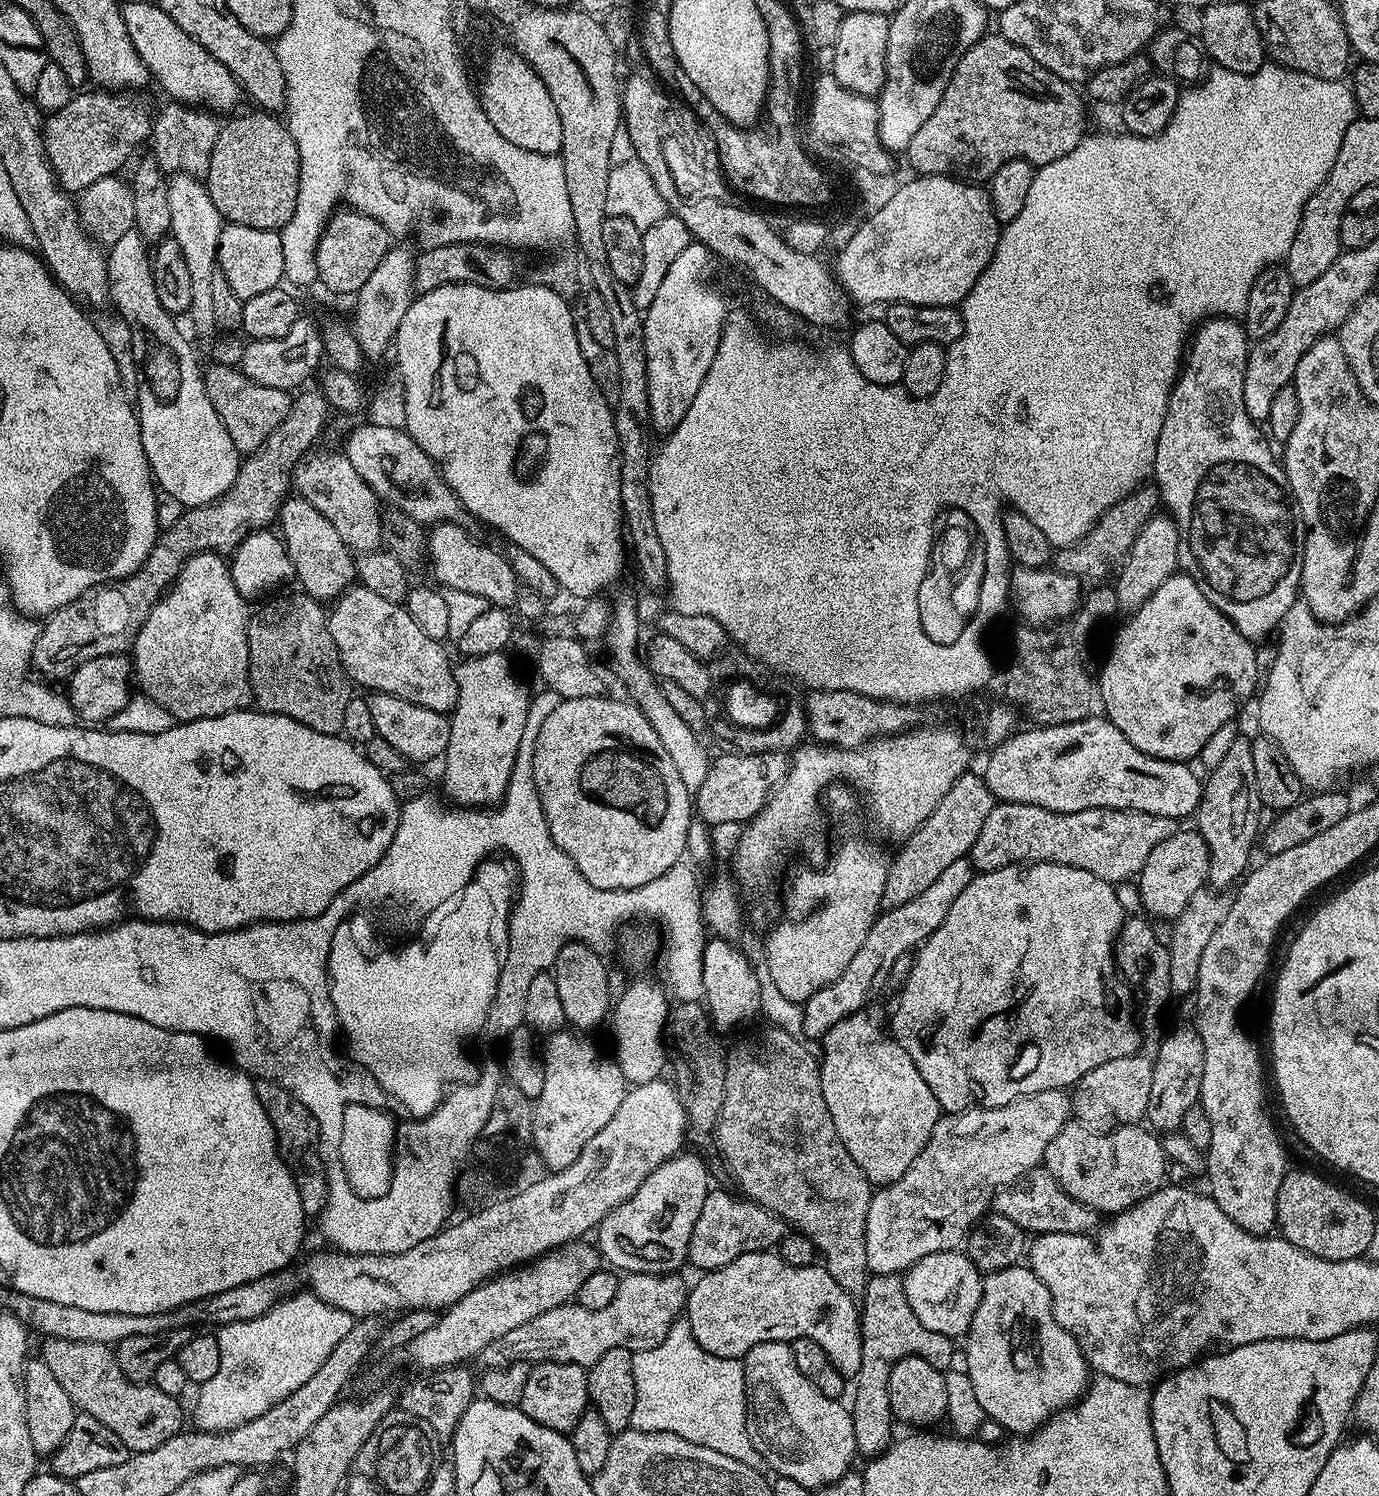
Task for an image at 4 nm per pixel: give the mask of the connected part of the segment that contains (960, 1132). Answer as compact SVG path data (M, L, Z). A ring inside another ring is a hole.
M1051 1088L1045 1092L1035 1092L1029 1096L1022 1096L1019 1100L1011 1100L1006 1106L998 1106L997 1108L982 1108L977 1106L968 1108L965 1112L949 1112L941 1115L939 1122L934 1126L934 1130L926 1142L926 1146L922 1146L918 1158L914 1158L914 1162L910 1162L910 1170L906 1170L906 1174L902 1174L902 1178L898 1178L893 1184L877 1187L873 1191L865 1222L866 1262L868 1263L869 1273L878 1276L900 1274L907 1270L914 1262L926 1258L926 1254L938 1254L939 1252L951 1252L959 1249L965 1243L968 1233L972 1231L977 1221L989 1211L992 1197L1001 1188L1027 1177L1028 1171L1037 1167L1043 1161L1046 1154L1046 1146L1050 1146L1050 1142L1054 1142L1056 1135L1064 1129L1065 1124L1069 1123L1071 1112L1072 1101L1069 1093L1062 1088Z

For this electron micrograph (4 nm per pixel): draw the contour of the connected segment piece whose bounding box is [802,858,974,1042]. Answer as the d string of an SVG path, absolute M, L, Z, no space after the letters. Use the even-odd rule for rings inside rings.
M965 858L958 862L950 862L942 874L938 874L936 881L922 894L910 898L902 906L881 911L876 917L874 926L870 926L870 934L866 934L866 942L854 954L850 966L842 970L839 978L830 986L822 986L818 994L810 994L810 998L804 1005L804 1029L803 1035L808 1036L816 1042L823 1041L823 1038L832 1027L842 1018L853 1016L859 1008L869 1003L868 995L876 988L879 980L883 981L891 970L891 966L900 956L911 953L913 949L924 943L927 936L934 934L942 922L946 922L946 914L950 914L950 906L958 899L958 894L970 886L974 875L971 859Z

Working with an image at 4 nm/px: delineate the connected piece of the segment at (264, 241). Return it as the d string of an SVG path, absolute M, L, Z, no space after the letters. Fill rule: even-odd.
M225 223L218 238L219 275L230 282L230 288L242 301L255 298L265 290L281 287L284 280L284 259L279 231L270 228L255 228L241 224Z

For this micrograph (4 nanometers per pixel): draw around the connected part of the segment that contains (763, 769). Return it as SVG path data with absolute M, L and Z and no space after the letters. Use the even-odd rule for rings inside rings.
M728 752L711 761L702 786L694 794L694 812L704 824L734 822L745 825L764 809L777 784L788 772L789 757L783 752L767 752L761 756L744 756L741 752Z

